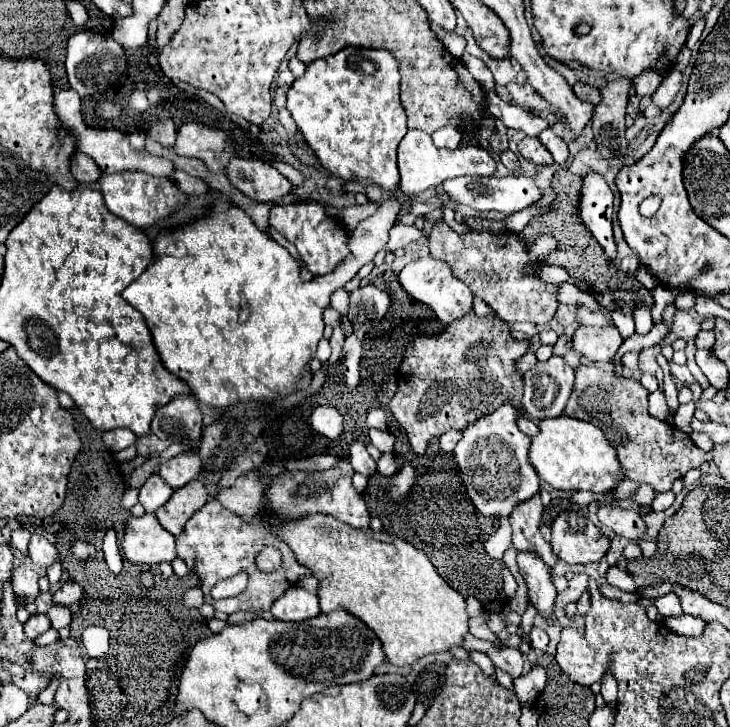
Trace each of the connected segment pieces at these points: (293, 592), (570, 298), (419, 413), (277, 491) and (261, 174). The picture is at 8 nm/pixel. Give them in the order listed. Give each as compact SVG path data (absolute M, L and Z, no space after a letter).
M291 586L271 606L271 614L277 620L285 620L285 622L309 620L309 618L315 618L315 616L321 614L319 598L317 598L317 594L311 594L311 592L307 592L299 586Z
M569 282L561 284L561 288L559 288L559 302L561 302L561 304L583 304L583 306L587 306L591 312L603 310L605 314L609 314L605 308L601 308L601 306L595 302L595 298L593 298L589 292L581 292L581 290L577 290L573 284L569 284Z
M475 312L465 314L463 318L451 322L439 336L415 336L413 342L407 346L403 362L397 370L397 392L389 402L389 410L397 418L397 422L405 428L407 438L415 454L423 456L425 448L431 438L439 438L447 430L465 430L471 422L481 416L495 412L505 402L521 412L523 408L523 374L515 368L515 362L527 354L531 340L515 340L511 336L509 324L499 316L479 316Z
M339 460L333 468L323 470L323 472L281 472L279 476L273 478L273 486L267 490L267 508L277 516L275 520L293 520L301 518L303 514L331 514L335 518L341 518L341 522L347 522L349 526L355 528L367 528L369 526L369 512L365 506L365 500L361 494L355 492L351 486L351 462L349 460Z
M233 158L227 176L237 190L255 202L277 202L293 190L293 184L263 160Z

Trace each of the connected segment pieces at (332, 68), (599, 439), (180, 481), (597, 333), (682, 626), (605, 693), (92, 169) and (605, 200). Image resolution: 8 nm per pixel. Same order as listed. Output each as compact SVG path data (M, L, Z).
M347 46L331 56L313 60L305 74L299 76L287 92L287 110L291 112L303 142L329 172L343 180L367 178L377 186L395 192L399 186L397 146L407 134L407 116L399 100L397 60L387 50Z
M565 414L539 422L539 434L531 438L529 462L537 476L555 490L587 490L603 494L623 480L615 448L605 440L603 432L591 422L569 418Z
M183 452L179 456L173 456L165 460L159 466L159 476L165 484L169 484L173 490L185 486L187 482L195 480L201 474L201 458L195 452Z
M579 326L573 334L573 350L589 362L611 362L623 344L619 330L609 326Z
M683 614L683 616L679 616L679 618L667 618L665 624L667 624L671 630L675 630L675 634L683 634L683 636L701 636L707 622L703 622L701 618Z
M605 674L605 678L601 678L601 696L603 700L607 700L609 704L613 700L617 700L617 680L613 674Z
M77 152L71 160L71 174L79 182L97 182L103 172L99 170L99 166L95 166L95 162L91 158L87 158L87 154Z
M591 172L583 178L583 190L581 190L581 220L591 230L595 238L599 238L605 255L609 261L614 261L617 256L617 248L613 242L613 228L611 228L611 216L613 216L613 194L605 180Z

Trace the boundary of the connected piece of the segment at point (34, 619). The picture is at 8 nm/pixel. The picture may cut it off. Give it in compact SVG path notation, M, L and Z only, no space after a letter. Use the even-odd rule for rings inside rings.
M33 614L27 622L25 622L25 634L27 638L35 640L39 634L47 632L51 628L51 620L47 614Z

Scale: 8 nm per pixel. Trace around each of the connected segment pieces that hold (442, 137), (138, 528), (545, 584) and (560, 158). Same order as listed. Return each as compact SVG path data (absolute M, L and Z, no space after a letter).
M451 124L435 130L431 136L433 136L433 144L441 146L441 148L445 148L445 146L447 148L455 148L461 142L461 132L455 126L451 126Z
M155 514L129 518L125 522L125 536L121 542L125 560L131 564L161 564L171 562L175 552L175 538L159 524Z
M517 554L517 566L519 574L523 576L527 584L527 594L529 594L529 604L545 618L545 624L553 624L553 600L555 600L555 586L551 582L551 570L543 566L535 558L535 554Z
M551 128L543 130L537 138L539 138L539 140L543 142L543 146L553 154L553 158L555 158L557 164L565 164L565 160L569 158L569 148L567 148L567 144L565 144L563 138L559 138Z

